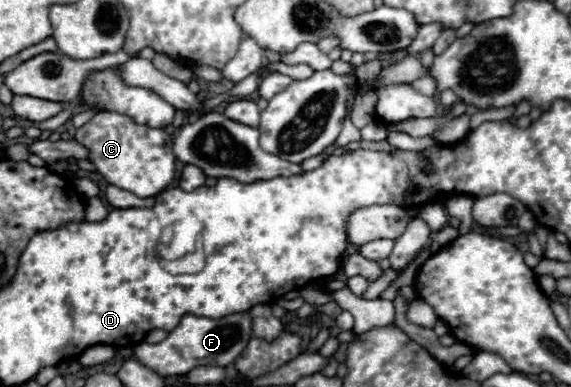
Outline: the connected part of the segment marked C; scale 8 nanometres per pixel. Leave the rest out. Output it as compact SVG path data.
M97 112L75 134L75 140L89 148L89 160L103 174L103 178L123 190L129 190L141 198L157 196L163 192L175 176L173 138L163 128L151 128L133 122L133 118L117 112Z

